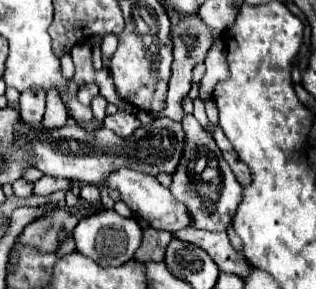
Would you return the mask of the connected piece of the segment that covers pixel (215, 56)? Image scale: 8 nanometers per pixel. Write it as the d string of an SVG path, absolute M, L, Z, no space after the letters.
M217 36L217 40L213 42L213 46L211 46L207 58L205 58L205 68L207 68L207 72L205 72L205 76L199 84L199 96L203 100L209 100L215 84L229 76L227 58L225 58L225 44L223 44L221 36Z

